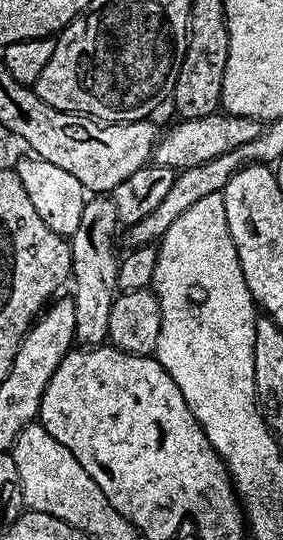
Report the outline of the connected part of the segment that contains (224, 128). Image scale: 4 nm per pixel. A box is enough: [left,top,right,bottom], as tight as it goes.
[152,114,264,172]

